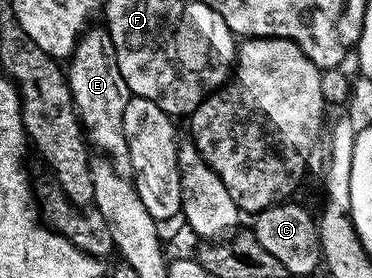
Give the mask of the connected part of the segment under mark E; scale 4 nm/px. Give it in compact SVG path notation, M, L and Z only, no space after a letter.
M88 27L75 43L69 63L71 65L66 65L65 68L67 85L90 147L100 148L103 151L100 153L110 160L113 167L120 173L130 173L131 159L125 142L125 126L123 125L129 93L125 86L125 78L121 78L121 70L117 70L117 54L113 50L113 42L109 38L106 27Z

